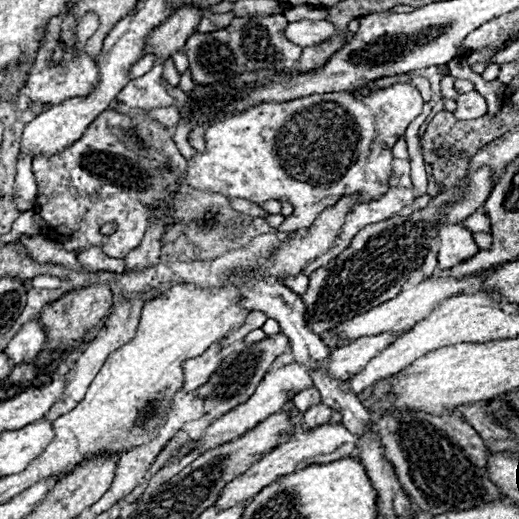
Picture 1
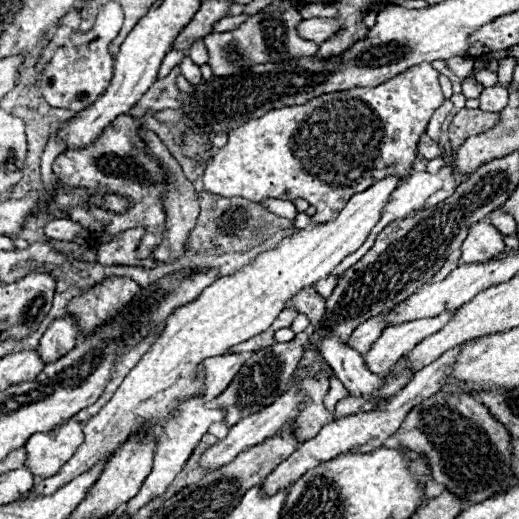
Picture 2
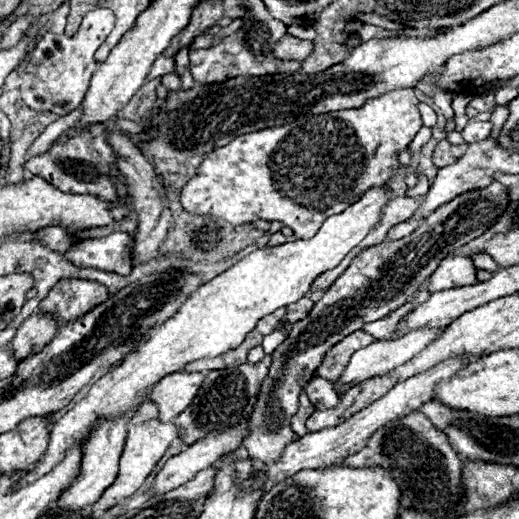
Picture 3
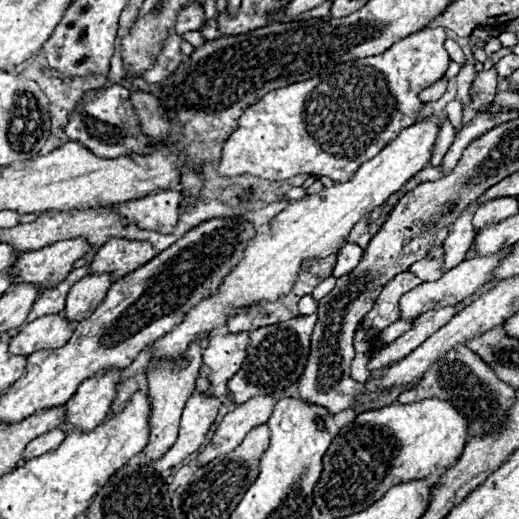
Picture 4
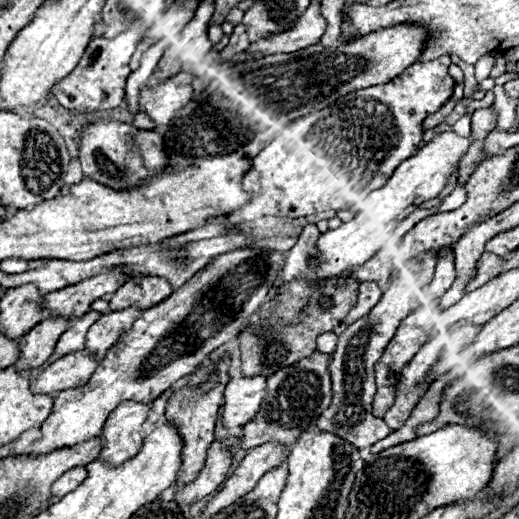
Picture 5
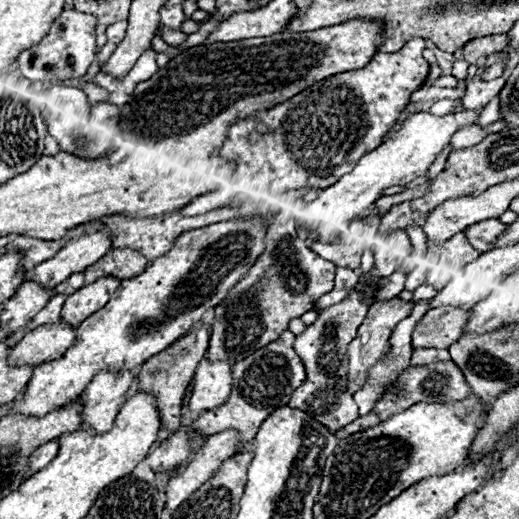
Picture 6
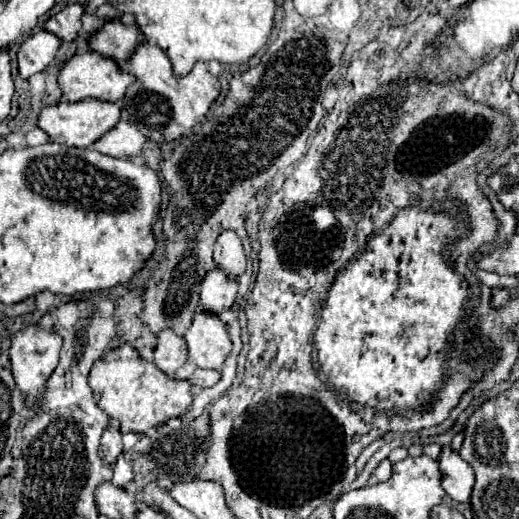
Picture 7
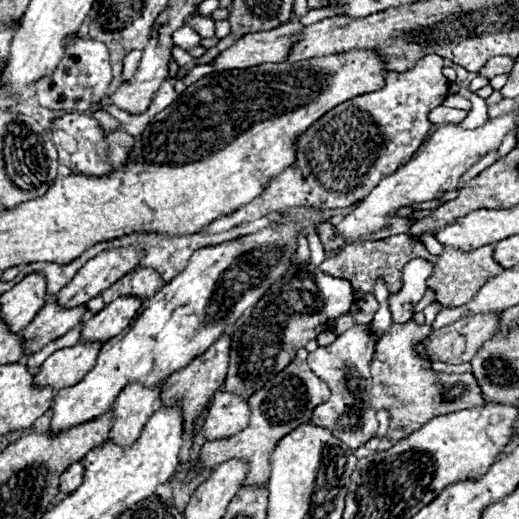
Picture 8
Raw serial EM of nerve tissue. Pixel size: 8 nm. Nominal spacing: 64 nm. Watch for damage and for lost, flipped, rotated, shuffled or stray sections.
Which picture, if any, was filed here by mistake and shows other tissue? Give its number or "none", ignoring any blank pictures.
7

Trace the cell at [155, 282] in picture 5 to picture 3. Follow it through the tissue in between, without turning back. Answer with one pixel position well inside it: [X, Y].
[71, 298]

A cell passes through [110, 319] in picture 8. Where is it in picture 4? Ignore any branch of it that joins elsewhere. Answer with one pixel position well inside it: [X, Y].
[85, 295]

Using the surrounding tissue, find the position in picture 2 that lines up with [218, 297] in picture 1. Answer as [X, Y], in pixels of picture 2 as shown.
[244, 297]

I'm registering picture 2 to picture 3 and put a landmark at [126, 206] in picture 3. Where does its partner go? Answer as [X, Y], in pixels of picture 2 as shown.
[149, 195]

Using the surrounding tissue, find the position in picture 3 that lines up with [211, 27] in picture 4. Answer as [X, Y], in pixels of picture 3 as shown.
[185, 68]

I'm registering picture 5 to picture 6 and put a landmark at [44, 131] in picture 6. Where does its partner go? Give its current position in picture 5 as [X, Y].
[68, 153]

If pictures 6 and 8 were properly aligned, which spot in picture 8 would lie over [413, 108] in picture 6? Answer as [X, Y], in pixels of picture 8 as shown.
[433, 128]

